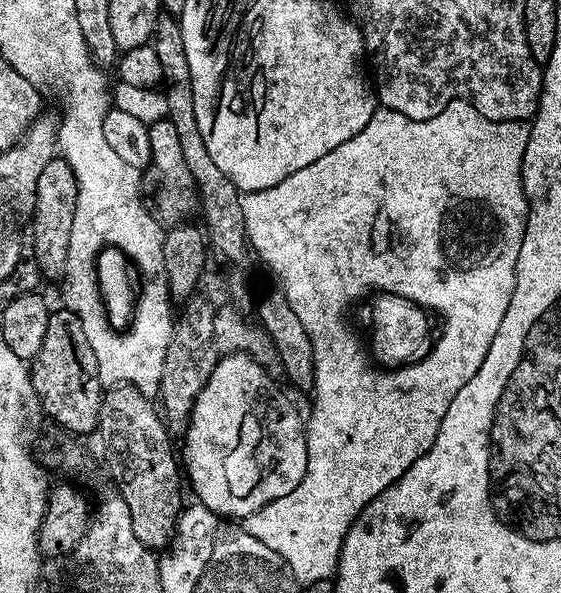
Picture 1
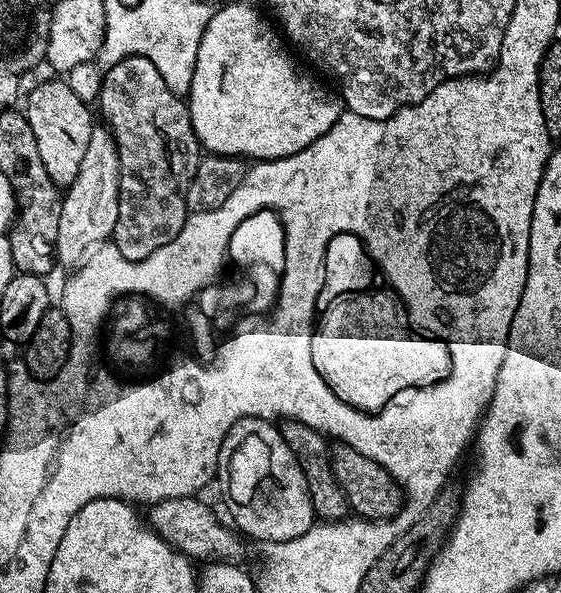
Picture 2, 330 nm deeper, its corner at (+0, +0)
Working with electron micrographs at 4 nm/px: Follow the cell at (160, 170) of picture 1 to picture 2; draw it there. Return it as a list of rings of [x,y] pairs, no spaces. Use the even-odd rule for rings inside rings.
[[[127,56],[122,58],[122,62],[112,65],[103,73],[101,82],[100,96],[98,99],[98,107],[104,115],[103,123],[106,125],[112,137],[116,139],[116,149],[118,150],[118,162],[120,163],[120,189],[118,190],[118,222],[114,226],[110,237],[111,243],[118,246],[118,250],[122,254],[122,258],[127,260],[144,260],[150,254],[154,254],[154,250],[158,250],[162,246],[166,246],[166,242],[174,242],[174,238],[178,238],[178,234],[182,230],[182,226],[189,218],[188,203],[186,202],[186,190],[190,186],[190,182],[194,178],[194,170],[198,170],[202,159],[202,149],[200,147],[200,139],[196,137],[196,131],[192,125],[192,119],[188,113],[188,105],[174,90],[170,90],[170,86],[166,86],[166,78],[162,78],[158,74],[158,66],[154,66],[154,62],[150,62],[150,58],[142,58],[141,56]]]

